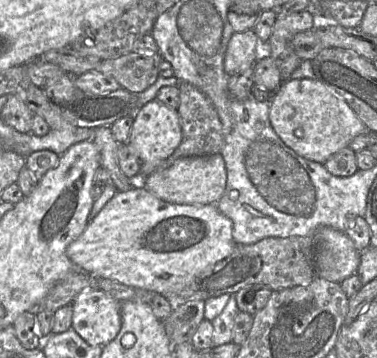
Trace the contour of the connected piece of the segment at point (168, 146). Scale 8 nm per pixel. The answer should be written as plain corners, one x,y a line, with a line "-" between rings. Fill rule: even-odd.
152,100
133,115
128,144
134,147
141,164
162,164
182,141
177,110

